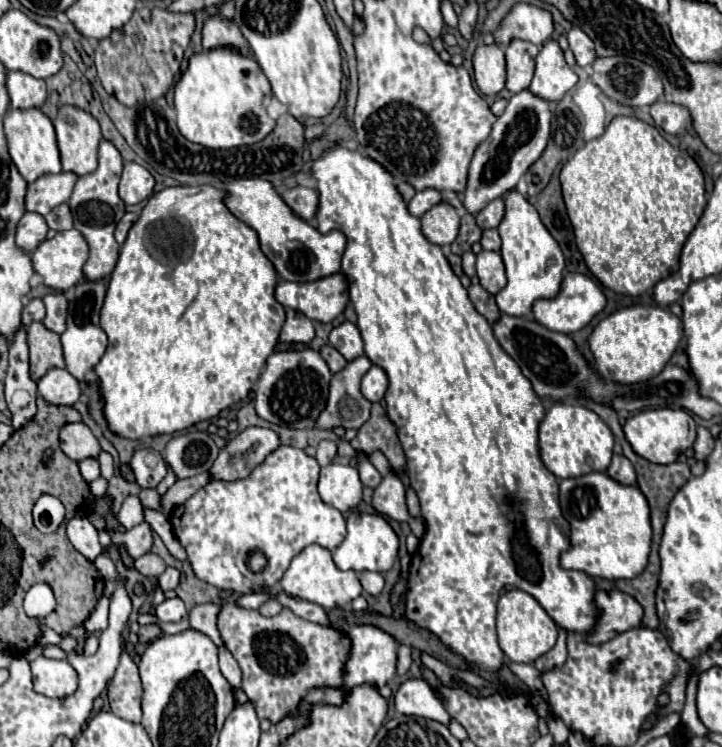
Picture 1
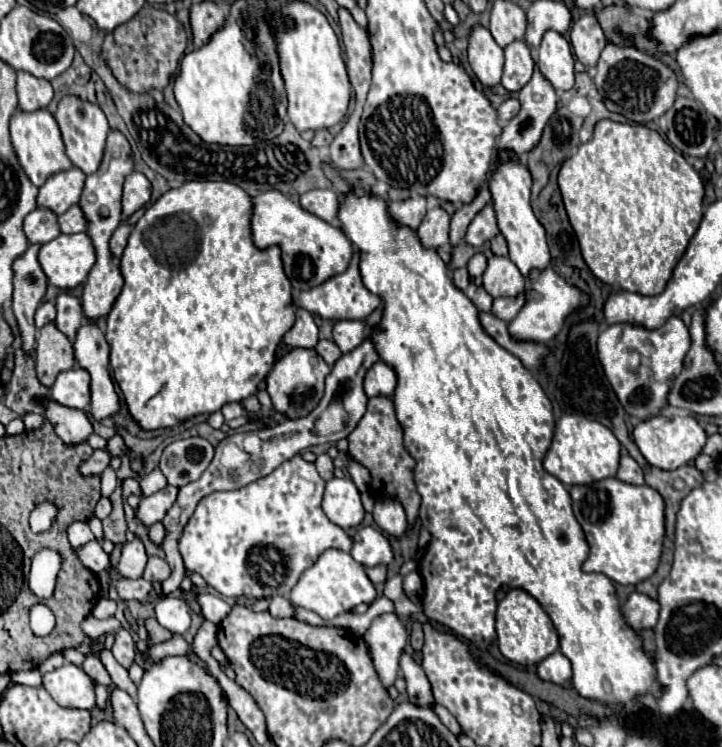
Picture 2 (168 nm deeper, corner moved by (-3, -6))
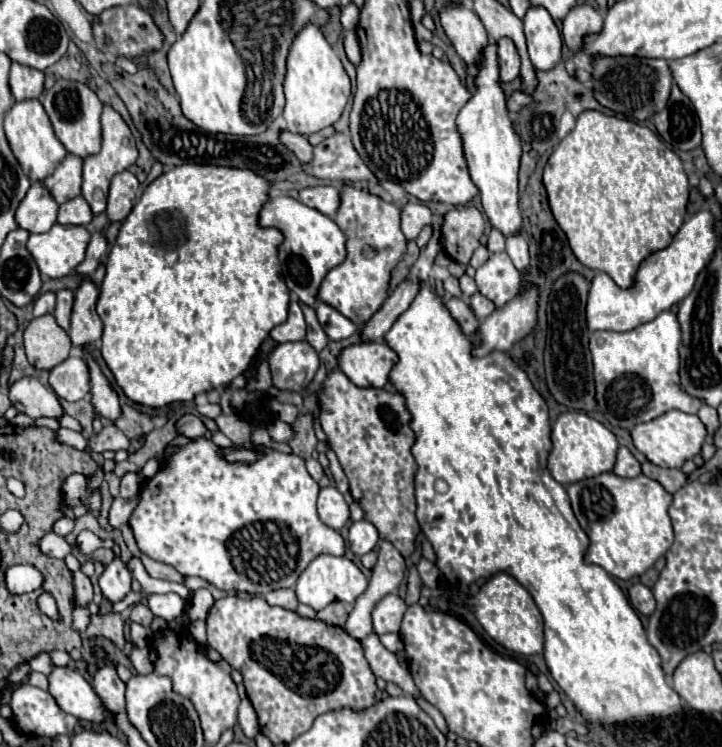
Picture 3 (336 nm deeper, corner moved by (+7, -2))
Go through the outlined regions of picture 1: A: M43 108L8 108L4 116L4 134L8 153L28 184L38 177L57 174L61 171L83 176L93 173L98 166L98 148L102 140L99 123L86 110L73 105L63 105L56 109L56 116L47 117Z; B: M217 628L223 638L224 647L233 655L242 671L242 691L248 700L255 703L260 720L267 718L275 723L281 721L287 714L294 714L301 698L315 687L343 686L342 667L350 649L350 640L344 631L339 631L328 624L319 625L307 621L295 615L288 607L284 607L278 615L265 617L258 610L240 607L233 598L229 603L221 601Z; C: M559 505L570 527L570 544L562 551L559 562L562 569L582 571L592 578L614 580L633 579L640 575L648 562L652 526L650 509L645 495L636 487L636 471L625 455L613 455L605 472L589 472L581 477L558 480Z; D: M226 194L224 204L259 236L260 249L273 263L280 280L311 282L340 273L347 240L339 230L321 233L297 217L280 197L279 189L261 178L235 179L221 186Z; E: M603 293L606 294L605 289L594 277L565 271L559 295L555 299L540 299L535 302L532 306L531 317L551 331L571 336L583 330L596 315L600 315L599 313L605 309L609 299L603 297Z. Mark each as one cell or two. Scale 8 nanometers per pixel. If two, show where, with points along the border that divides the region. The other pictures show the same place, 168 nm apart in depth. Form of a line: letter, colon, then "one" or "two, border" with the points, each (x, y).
A: two, border (53, 117), (51, 122), (55, 131), (62, 169)
B: one
C: two, border (604, 472), (622, 484), (635, 485)
D: one
E: one

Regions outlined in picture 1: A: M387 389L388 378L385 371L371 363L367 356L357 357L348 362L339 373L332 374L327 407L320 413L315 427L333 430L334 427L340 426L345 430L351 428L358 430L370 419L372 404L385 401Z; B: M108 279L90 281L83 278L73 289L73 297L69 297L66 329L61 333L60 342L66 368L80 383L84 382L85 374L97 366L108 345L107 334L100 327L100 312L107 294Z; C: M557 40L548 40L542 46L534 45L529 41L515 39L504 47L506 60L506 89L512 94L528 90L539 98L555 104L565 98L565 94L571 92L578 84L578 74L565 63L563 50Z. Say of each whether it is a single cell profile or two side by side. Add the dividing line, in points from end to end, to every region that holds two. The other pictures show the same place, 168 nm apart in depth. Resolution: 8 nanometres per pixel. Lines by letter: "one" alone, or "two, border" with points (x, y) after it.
A: two, border (373, 364), (362, 375), (359, 382), (360, 392), (372, 403)
B: one
C: two, border (540, 46), (535, 57), (535, 68), (528, 90)

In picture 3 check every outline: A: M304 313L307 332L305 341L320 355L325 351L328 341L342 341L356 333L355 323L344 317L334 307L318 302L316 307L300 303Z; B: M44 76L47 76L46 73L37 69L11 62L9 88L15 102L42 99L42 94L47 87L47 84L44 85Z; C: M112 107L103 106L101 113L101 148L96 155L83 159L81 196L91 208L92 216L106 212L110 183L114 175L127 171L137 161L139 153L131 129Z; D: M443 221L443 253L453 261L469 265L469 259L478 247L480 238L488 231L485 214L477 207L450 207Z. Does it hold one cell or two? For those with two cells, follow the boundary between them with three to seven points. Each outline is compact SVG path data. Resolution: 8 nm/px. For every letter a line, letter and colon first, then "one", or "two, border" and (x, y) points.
A: two, border (315, 307), (314, 312), (317, 321), (328, 340)
B: one
C: one
D: one

